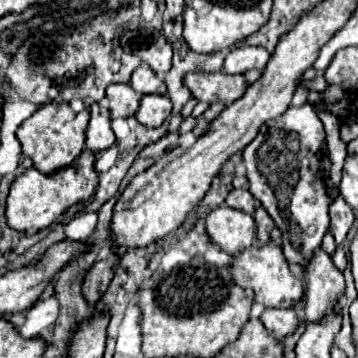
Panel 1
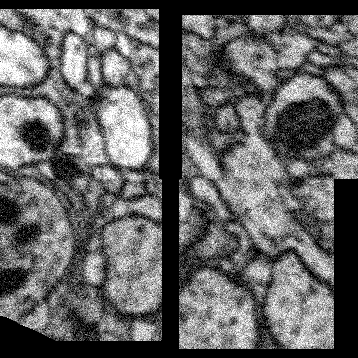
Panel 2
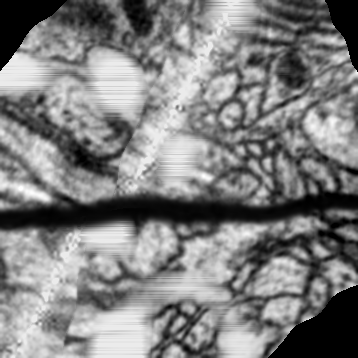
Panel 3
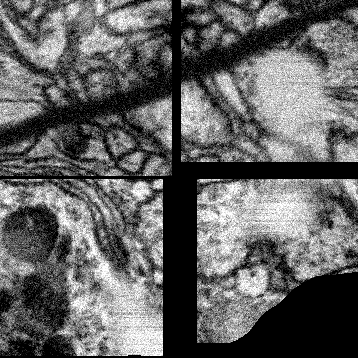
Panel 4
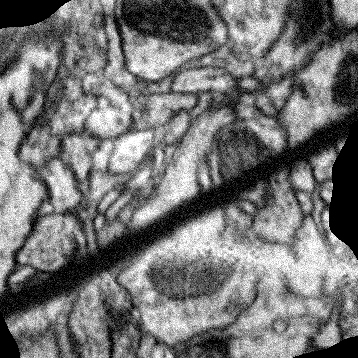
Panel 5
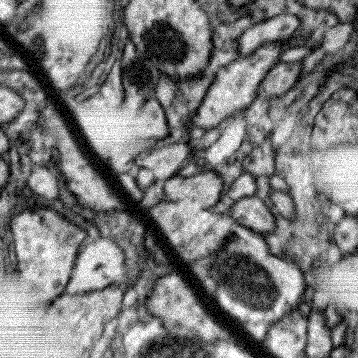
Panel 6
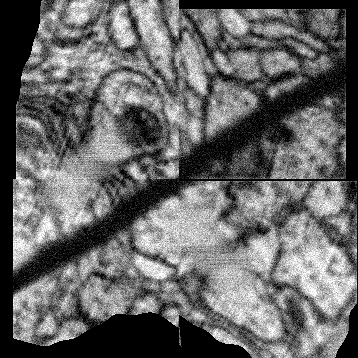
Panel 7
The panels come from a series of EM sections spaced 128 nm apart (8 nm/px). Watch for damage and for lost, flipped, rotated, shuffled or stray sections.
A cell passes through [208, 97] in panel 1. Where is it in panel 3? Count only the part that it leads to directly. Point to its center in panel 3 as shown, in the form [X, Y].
[287, 178]

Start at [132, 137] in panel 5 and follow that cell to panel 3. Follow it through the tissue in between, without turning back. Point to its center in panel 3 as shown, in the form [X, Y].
[230, 116]

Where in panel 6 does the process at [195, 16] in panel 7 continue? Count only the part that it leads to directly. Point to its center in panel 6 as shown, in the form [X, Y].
[260, 162]

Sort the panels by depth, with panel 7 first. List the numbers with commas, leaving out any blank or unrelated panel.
7, 6, 2, 4, 3, 1, 5

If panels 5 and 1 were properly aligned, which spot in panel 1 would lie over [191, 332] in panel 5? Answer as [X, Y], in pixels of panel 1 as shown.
[180, 350]

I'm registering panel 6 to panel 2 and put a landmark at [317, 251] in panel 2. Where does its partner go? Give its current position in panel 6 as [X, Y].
[123, 323]

